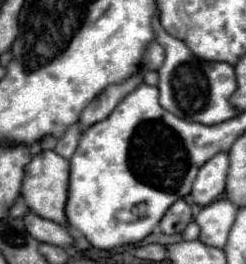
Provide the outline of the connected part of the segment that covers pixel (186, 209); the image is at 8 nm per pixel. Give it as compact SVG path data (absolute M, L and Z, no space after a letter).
M178 199L162 217L160 221L160 231L166 235L172 233L182 233L186 229L186 225L190 223L192 215L190 215L190 205L184 199Z

